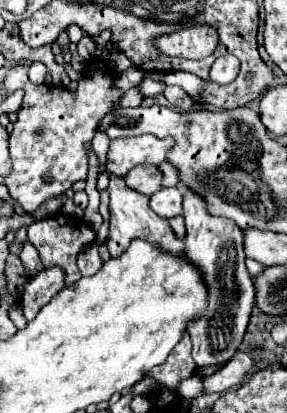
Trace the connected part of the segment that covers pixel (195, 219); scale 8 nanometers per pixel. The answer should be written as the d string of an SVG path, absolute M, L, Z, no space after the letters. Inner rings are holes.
M182 187L184 195L184 219L186 219L186 259L196 263L208 281L208 311L194 323L190 323L188 335L192 339L192 359L198 367L218 365L230 361L238 351L244 337L250 311L254 305L254 283L244 265L244 231L226 217L214 217L208 213L208 203L196 191Z

